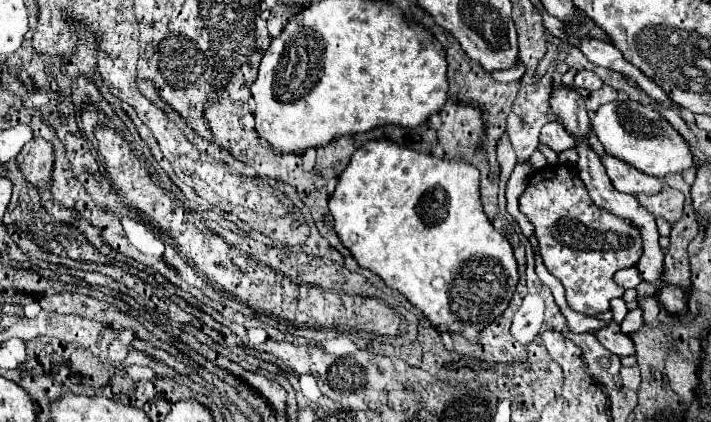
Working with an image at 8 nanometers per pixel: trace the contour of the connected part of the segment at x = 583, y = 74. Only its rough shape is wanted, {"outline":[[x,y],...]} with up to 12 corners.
{"outline":[[581,70],[575,76],[575,88],[597,90],[603,80],[591,72]]}

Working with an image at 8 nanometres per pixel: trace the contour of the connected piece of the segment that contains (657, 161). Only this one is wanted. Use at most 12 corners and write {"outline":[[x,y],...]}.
{"outline":[[603,104],[605,152],[663,178],[695,166],[653,106]]}

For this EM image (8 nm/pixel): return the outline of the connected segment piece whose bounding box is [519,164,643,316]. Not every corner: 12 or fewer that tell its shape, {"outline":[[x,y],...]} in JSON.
{"outline":[[575,166],[519,198],[569,306],[607,312],[639,228],[595,208]]}

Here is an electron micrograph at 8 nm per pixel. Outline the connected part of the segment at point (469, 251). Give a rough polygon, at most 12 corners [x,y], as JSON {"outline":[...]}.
{"outline":[[369,140],[329,210],[355,262],[475,342],[519,282],[479,170]]}

